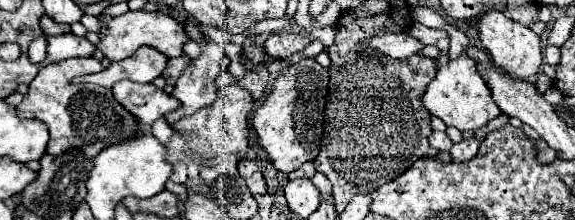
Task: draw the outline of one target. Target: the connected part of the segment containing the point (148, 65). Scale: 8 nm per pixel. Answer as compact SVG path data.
M144 47L144 49L138 49L132 57L124 59L124 61L116 61L100 73L78 77L76 81L78 83L96 83L96 85L102 85L108 89L112 89L112 85L122 79L130 79L136 83L152 83L156 77L162 75L166 61L168 61L168 57L164 57L160 51L156 51L152 47Z

